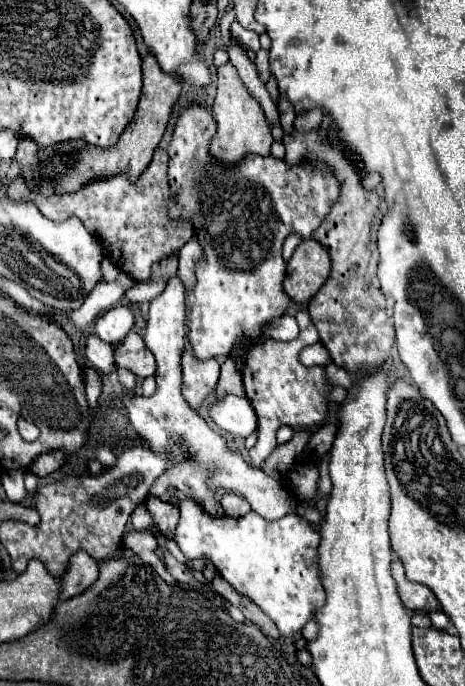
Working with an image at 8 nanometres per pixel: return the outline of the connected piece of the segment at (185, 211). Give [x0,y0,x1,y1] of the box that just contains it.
[168,105,338,359]

